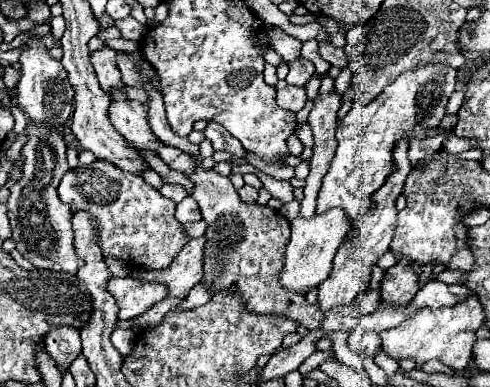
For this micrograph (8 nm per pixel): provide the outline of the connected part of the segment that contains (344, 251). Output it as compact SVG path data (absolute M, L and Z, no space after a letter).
M407 141L399 143L399 147L395 147L397 171L393 175L389 175L389 179L385 181L385 185L373 195L375 209L359 219L359 223L351 231L351 237L347 237L345 243L339 247L339 251L337 251L337 255L333 259L333 271L331 271L331 275L319 285L319 307L323 311L329 311L331 307L337 307L337 305L353 303L353 299L367 287L373 265L379 261L379 257L383 253L389 251L389 243L391 243L391 239L395 235L395 225L397 225L395 199L401 195L405 179L411 173L411 163L409 163L407 151L409 151Z

